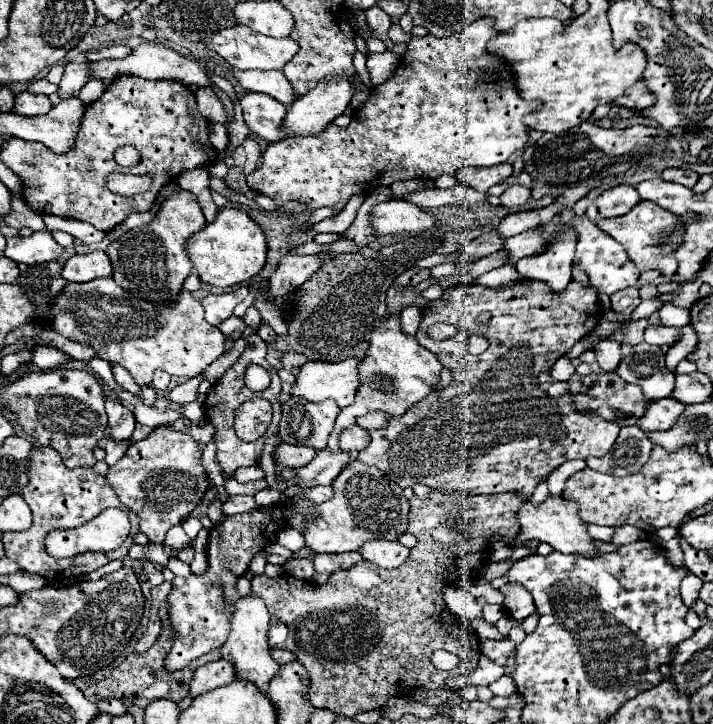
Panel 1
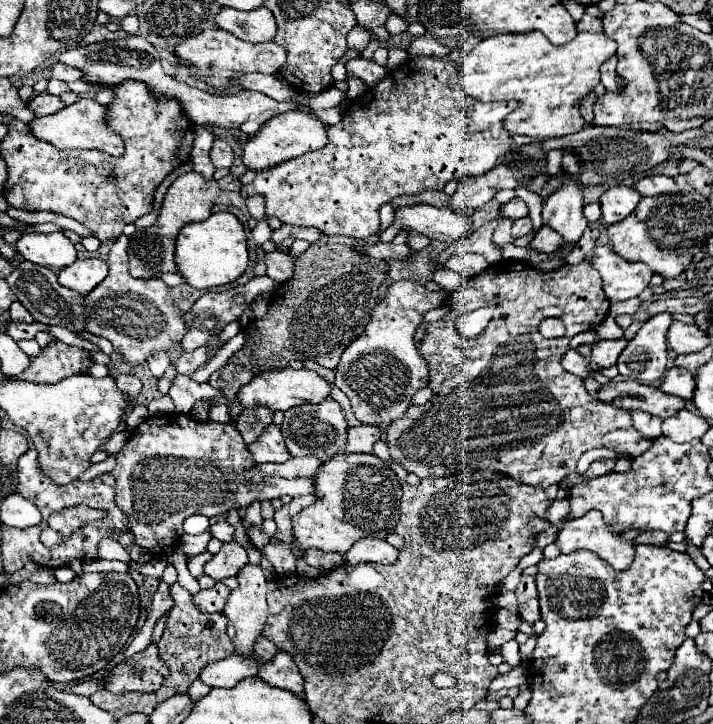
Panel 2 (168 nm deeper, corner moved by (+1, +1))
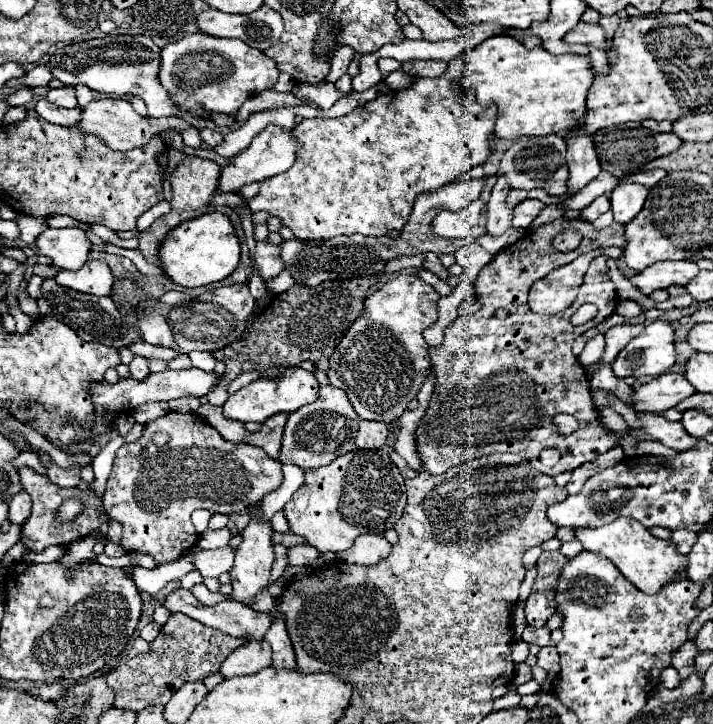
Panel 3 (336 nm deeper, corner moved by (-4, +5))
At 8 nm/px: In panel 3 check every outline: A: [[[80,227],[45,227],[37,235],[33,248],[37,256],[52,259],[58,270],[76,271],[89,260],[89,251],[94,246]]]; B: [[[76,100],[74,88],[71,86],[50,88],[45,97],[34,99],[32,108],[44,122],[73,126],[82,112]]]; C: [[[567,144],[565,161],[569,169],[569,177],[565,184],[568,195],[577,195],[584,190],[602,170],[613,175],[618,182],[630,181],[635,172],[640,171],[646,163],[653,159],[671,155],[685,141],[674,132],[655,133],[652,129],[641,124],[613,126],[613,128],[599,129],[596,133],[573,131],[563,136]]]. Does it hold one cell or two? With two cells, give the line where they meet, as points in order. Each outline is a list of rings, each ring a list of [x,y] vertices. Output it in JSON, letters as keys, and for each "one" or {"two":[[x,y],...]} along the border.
{"A":"one","B":{"two":[[44,97],[49,102],[58,106],[67,108],[79,106]]},"C":{"two":[[591,134],[592,146],[596,153],[597,161],[603,169]]}}

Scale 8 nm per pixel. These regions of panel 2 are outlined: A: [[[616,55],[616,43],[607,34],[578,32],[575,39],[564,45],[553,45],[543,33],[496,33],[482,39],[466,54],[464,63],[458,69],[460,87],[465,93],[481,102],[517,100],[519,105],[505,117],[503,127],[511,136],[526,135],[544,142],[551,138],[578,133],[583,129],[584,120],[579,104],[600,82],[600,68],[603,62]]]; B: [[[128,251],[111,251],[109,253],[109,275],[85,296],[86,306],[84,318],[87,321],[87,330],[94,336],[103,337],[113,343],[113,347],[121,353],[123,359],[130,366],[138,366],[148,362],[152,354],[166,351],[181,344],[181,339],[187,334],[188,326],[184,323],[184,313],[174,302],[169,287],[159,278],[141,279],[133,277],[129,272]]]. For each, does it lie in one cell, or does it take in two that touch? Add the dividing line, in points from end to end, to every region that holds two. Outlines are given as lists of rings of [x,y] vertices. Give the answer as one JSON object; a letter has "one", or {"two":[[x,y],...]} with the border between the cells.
{"A":"one","B":"one"}

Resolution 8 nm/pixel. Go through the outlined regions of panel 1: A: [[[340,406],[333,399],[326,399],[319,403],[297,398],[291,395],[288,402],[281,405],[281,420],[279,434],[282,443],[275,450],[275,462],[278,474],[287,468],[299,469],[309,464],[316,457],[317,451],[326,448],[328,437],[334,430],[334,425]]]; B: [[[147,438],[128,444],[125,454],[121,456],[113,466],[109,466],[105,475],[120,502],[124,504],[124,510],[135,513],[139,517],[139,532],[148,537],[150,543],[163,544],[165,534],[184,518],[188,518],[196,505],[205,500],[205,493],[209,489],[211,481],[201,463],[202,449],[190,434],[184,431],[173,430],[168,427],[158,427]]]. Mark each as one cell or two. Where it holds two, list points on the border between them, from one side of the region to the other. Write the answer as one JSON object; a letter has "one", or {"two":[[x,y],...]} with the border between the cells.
{"A":{"two":[[282,442],[308,445],[316,451]]},"B":"one"}

